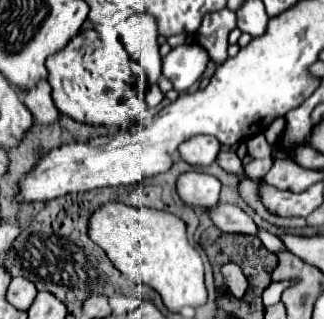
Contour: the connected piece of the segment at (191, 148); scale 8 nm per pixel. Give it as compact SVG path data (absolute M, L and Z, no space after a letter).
M198 135L196 139L188 139L188 143L180 145L182 159L192 167L212 165L218 153L220 153L220 141L212 135Z

